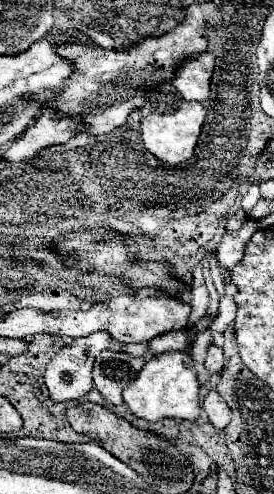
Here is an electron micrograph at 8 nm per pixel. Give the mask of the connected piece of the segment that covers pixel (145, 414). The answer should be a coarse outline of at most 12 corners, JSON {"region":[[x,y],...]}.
{"region":[[164,352],[122,392],[148,422],[198,420],[196,370],[186,352]]}

